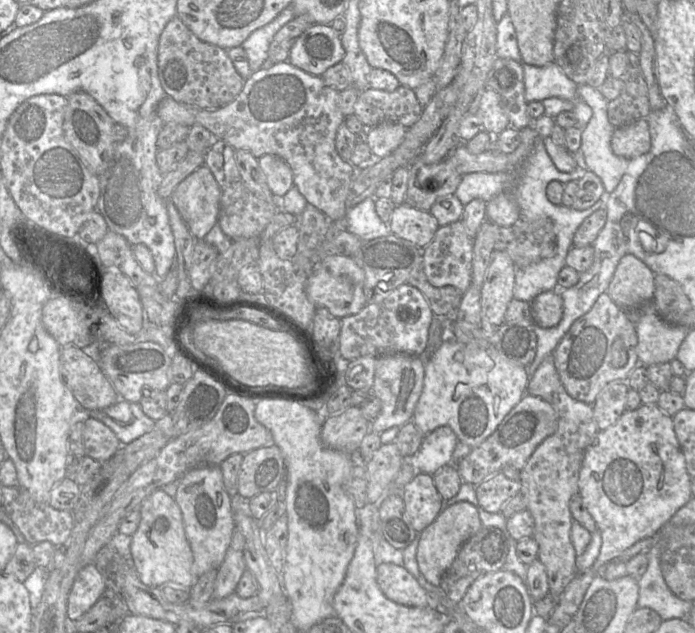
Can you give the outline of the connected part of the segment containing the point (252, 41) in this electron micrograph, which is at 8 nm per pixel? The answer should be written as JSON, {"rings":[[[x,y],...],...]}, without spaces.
{"rings":[[[291,6],[282,10],[271,22],[253,31],[242,43],[252,72],[268,65],[268,49],[277,31],[295,17]]]}

